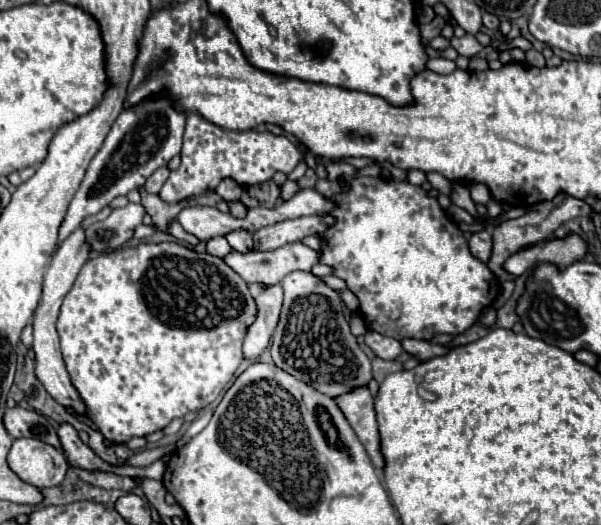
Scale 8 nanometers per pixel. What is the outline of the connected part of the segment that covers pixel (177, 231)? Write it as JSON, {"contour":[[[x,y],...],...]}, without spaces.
{"contour":[[[172,220],[170,224],[168,224],[168,232],[176,238],[176,240],[180,240],[180,242],[186,242],[186,244],[190,244],[190,246],[196,246],[200,240],[196,238],[196,236],[192,236],[192,234],[188,234],[176,220]]]}

